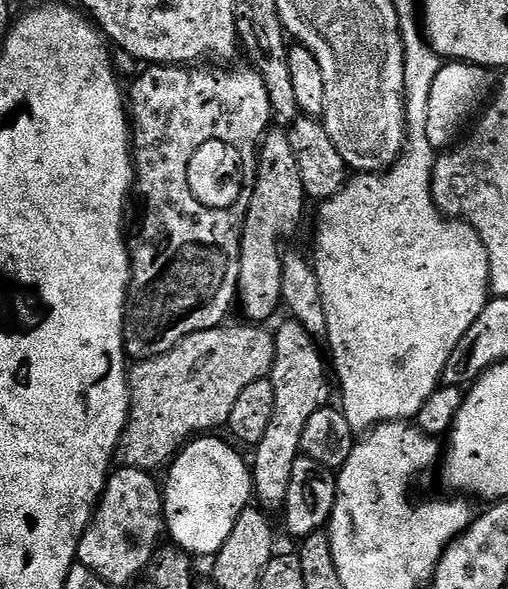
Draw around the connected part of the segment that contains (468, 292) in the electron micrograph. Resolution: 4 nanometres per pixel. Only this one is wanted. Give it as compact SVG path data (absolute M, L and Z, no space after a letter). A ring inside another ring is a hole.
M409 151L406 158L397 159L391 168L382 172L366 172L363 174L356 174L349 179L345 184L344 189L338 194L334 194L330 199L323 201L319 205L320 217L316 220L316 260L314 259L314 267L318 278L318 286L321 287L322 306L325 308L326 314L326 342L328 342L328 348L332 351L332 360L336 363L336 372L334 368L334 376L340 379L340 396L344 399L342 404L342 411L346 418L346 422L352 428L353 433L363 434L376 427L377 424L384 424L387 420L407 420L411 421L415 418L419 411L422 410L423 404L430 398L433 391L435 391L438 385L441 383L444 368L450 362L450 358L454 354L454 346L458 346L458 342L462 342L462 334L466 334L466 330L470 330L470 326L474 326L474 318L478 318L478 314L482 314L482 310L487 306L490 299L490 289L488 286L488 251L486 246L482 242L482 238L476 231L471 228L469 224L464 223L459 218L449 218L441 212L440 207L434 202L432 197L432 166L434 163L431 155L419 157L418 154L414 154Z

